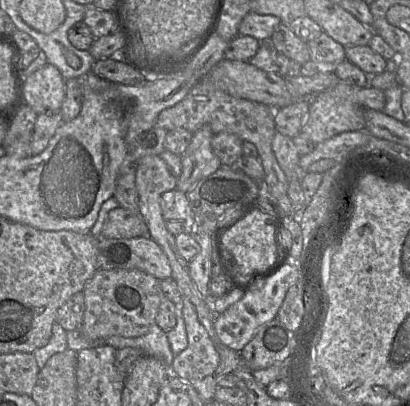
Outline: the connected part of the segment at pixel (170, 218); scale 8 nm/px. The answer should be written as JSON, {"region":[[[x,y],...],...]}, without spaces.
{"region":[[[178,189],[163,193],[161,208],[167,229],[174,236],[193,234],[195,219],[187,193]]]}

